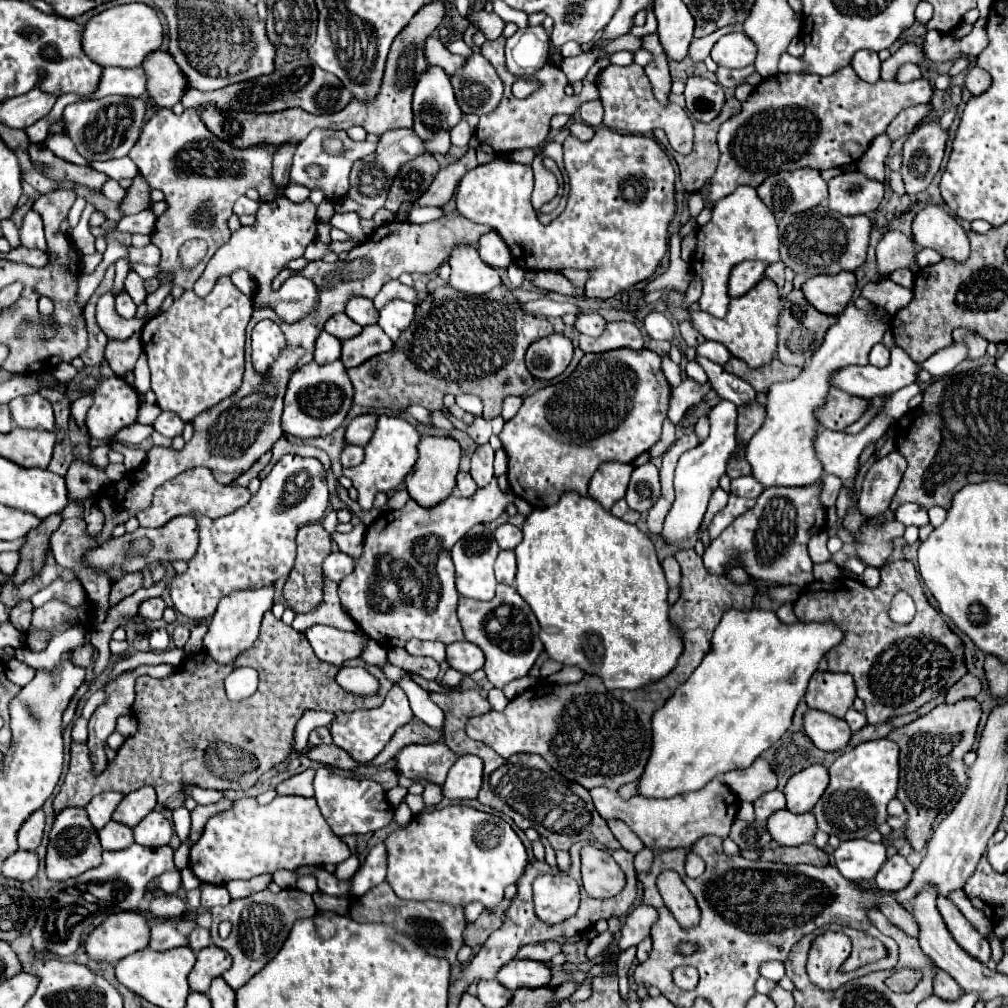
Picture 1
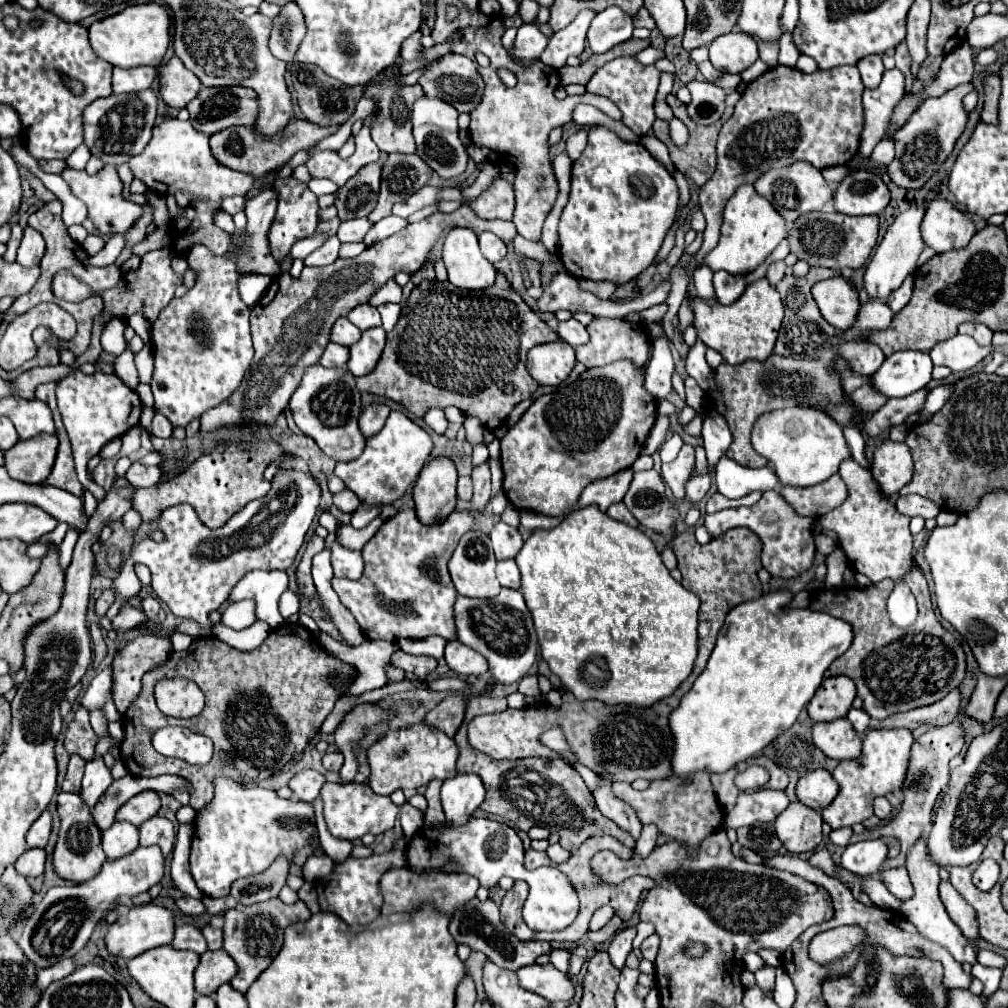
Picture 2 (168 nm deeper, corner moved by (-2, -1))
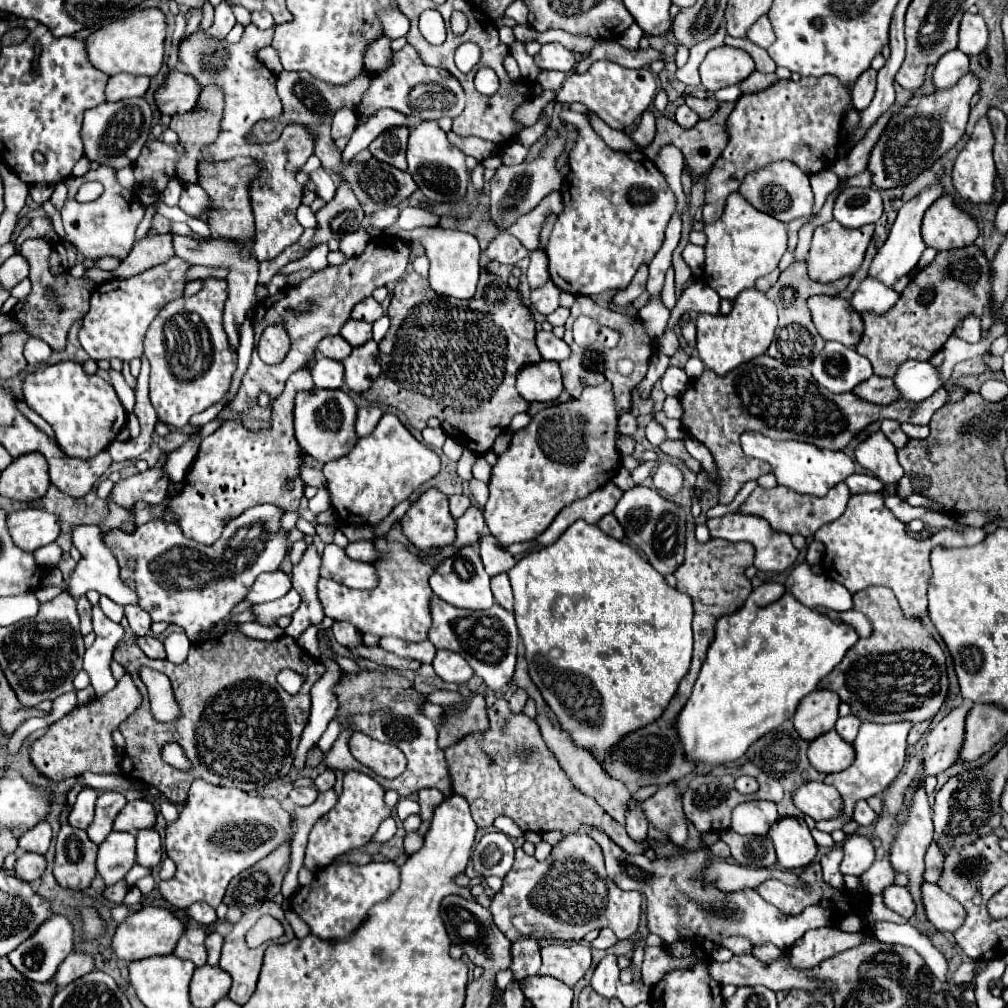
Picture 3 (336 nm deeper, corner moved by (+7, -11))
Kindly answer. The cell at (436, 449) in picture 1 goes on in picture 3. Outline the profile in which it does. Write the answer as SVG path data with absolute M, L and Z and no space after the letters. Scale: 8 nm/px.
M436 489L420 495L420 499L400 519L402 531L418 551L430 551L452 545L456 539L456 521L448 511L448 497Z

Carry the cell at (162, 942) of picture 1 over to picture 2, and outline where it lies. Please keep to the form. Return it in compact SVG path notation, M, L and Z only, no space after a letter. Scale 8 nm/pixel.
M179 925L175 927L175 937L171 941L171 947L175 949L191 949L195 953L205 953L207 951L207 941L203 939L201 931L193 925Z

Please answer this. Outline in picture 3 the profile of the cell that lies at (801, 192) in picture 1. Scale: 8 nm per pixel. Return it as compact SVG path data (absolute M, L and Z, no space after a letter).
M772 161L766 167L756 169L754 173L748 173L740 185L740 195L754 207L758 207L760 211L776 217L782 223L790 223L798 217L804 217L812 211L814 205L814 195L810 189L810 181L808 175L798 169L794 163L790 161Z

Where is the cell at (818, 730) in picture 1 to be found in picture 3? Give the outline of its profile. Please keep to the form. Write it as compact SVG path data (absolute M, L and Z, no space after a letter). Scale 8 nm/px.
M828 731L810 743L808 759L820 773L838 773L854 763L856 753L854 747L838 737L836 731Z

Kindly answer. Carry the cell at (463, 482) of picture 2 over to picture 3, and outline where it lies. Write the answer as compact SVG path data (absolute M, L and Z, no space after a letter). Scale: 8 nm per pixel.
M452 495L450 497L450 513L452 513L452 517L454 519L462 517L470 505L472 505L472 501L466 495Z

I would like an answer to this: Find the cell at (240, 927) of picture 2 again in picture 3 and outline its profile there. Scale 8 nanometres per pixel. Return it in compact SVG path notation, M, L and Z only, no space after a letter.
M272 901L262 903L262 907L256 909L256 911L248 911L248 913L242 917L242 921L238 921L238 923L234 925L232 933L226 935L226 939L224 939L222 957L220 957L220 967L222 967L226 973L230 973L230 977L232 977L232 989L230 989L228 997L230 997L234 1003L238 1003L238 1005L244 1005L244 1003L250 999L250 995L254 993L254 989L256 989L256 981L258 981L258 975L260 975L260 967L262 967L262 955L264 955L264 949L270 945L270 943L264 943L264 945L260 945L260 947L256 947L256 949L248 949L246 943L244 943L244 935L246 935L246 931L248 931L248 929L250 929L262 915L272 915L272 917L276 917L276 919L282 923L282 927L284 927L284 935L282 935L280 941L276 941L276 943L288 943L290 939L294 939L294 931L292 931L290 923L288 923L286 917L284 917L284 909L278 907L278 905L272 903Z

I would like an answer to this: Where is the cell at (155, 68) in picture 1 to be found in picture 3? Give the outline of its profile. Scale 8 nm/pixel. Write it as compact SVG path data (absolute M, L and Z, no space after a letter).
M174 69L156 93L156 107L164 115L188 113L196 107L200 91L202 87L192 75Z

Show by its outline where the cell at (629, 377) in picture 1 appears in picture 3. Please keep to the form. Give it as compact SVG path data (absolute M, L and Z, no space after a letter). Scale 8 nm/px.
M602 383L596 387L586 387L578 401L570 399L540 411L532 417L532 423L526 429L514 433L508 451L498 455L498 463L492 467L490 499L484 507L490 535L494 535L502 547L536 539L566 505L586 497L600 485L606 485L620 469L620 455L616 451L616 421L618 417L612 389L610 385Z

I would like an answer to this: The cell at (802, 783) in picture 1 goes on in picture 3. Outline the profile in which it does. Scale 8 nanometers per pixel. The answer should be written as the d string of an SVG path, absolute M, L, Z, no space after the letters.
M806 783L794 793L794 805L814 821L834 819L844 811L840 793L826 783Z

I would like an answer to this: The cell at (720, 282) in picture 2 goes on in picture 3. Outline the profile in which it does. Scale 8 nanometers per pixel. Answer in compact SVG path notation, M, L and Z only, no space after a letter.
M692 281L680 295L680 299L676 301L667 322L666 329L672 328L677 324L680 315L696 311L696 313L710 313L716 315L720 307L720 297L718 293L714 293L714 289L710 289L704 281Z

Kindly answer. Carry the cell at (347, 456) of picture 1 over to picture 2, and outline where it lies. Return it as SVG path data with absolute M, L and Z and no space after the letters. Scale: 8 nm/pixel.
M311 365L303 373L303 379L299 387L295 389L289 409L293 415L295 425L311 439L317 441L317 445L335 461L353 461L357 459L365 449L365 437L361 435L357 427L357 419L361 413L361 393L355 387L355 377L347 369L339 367L321 367Z

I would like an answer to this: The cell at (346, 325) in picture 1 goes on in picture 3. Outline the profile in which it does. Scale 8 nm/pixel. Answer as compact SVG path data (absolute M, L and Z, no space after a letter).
M336 335L336 337L324 337L318 343L318 353L324 355L324 357L330 357L334 361L346 359L350 355L350 351L352 351L352 347L340 335Z

